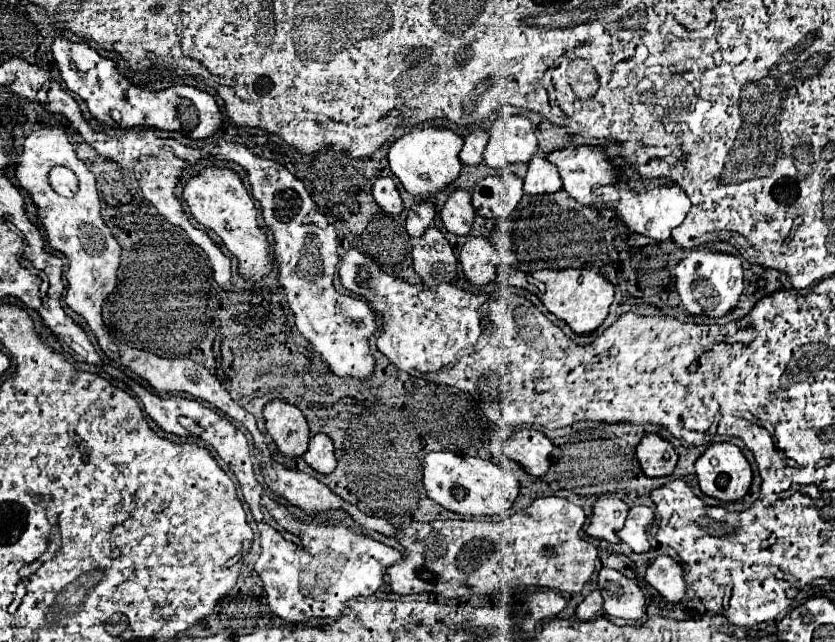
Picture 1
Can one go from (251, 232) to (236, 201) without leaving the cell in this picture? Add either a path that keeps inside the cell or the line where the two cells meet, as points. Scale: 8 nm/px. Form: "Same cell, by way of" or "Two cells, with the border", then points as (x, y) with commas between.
Same cell, by way of (242, 217)

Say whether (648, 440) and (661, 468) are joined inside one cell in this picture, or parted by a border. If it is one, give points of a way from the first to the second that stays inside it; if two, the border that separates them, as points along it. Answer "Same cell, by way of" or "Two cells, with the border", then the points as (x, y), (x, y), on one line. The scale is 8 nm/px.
Same cell, by way of (657, 464)

